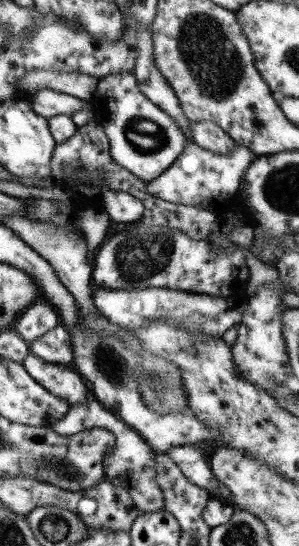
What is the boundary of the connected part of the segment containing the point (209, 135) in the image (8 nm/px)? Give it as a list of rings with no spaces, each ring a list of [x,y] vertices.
[[[190,121],[191,141],[203,149],[227,155],[234,141],[212,121]]]

